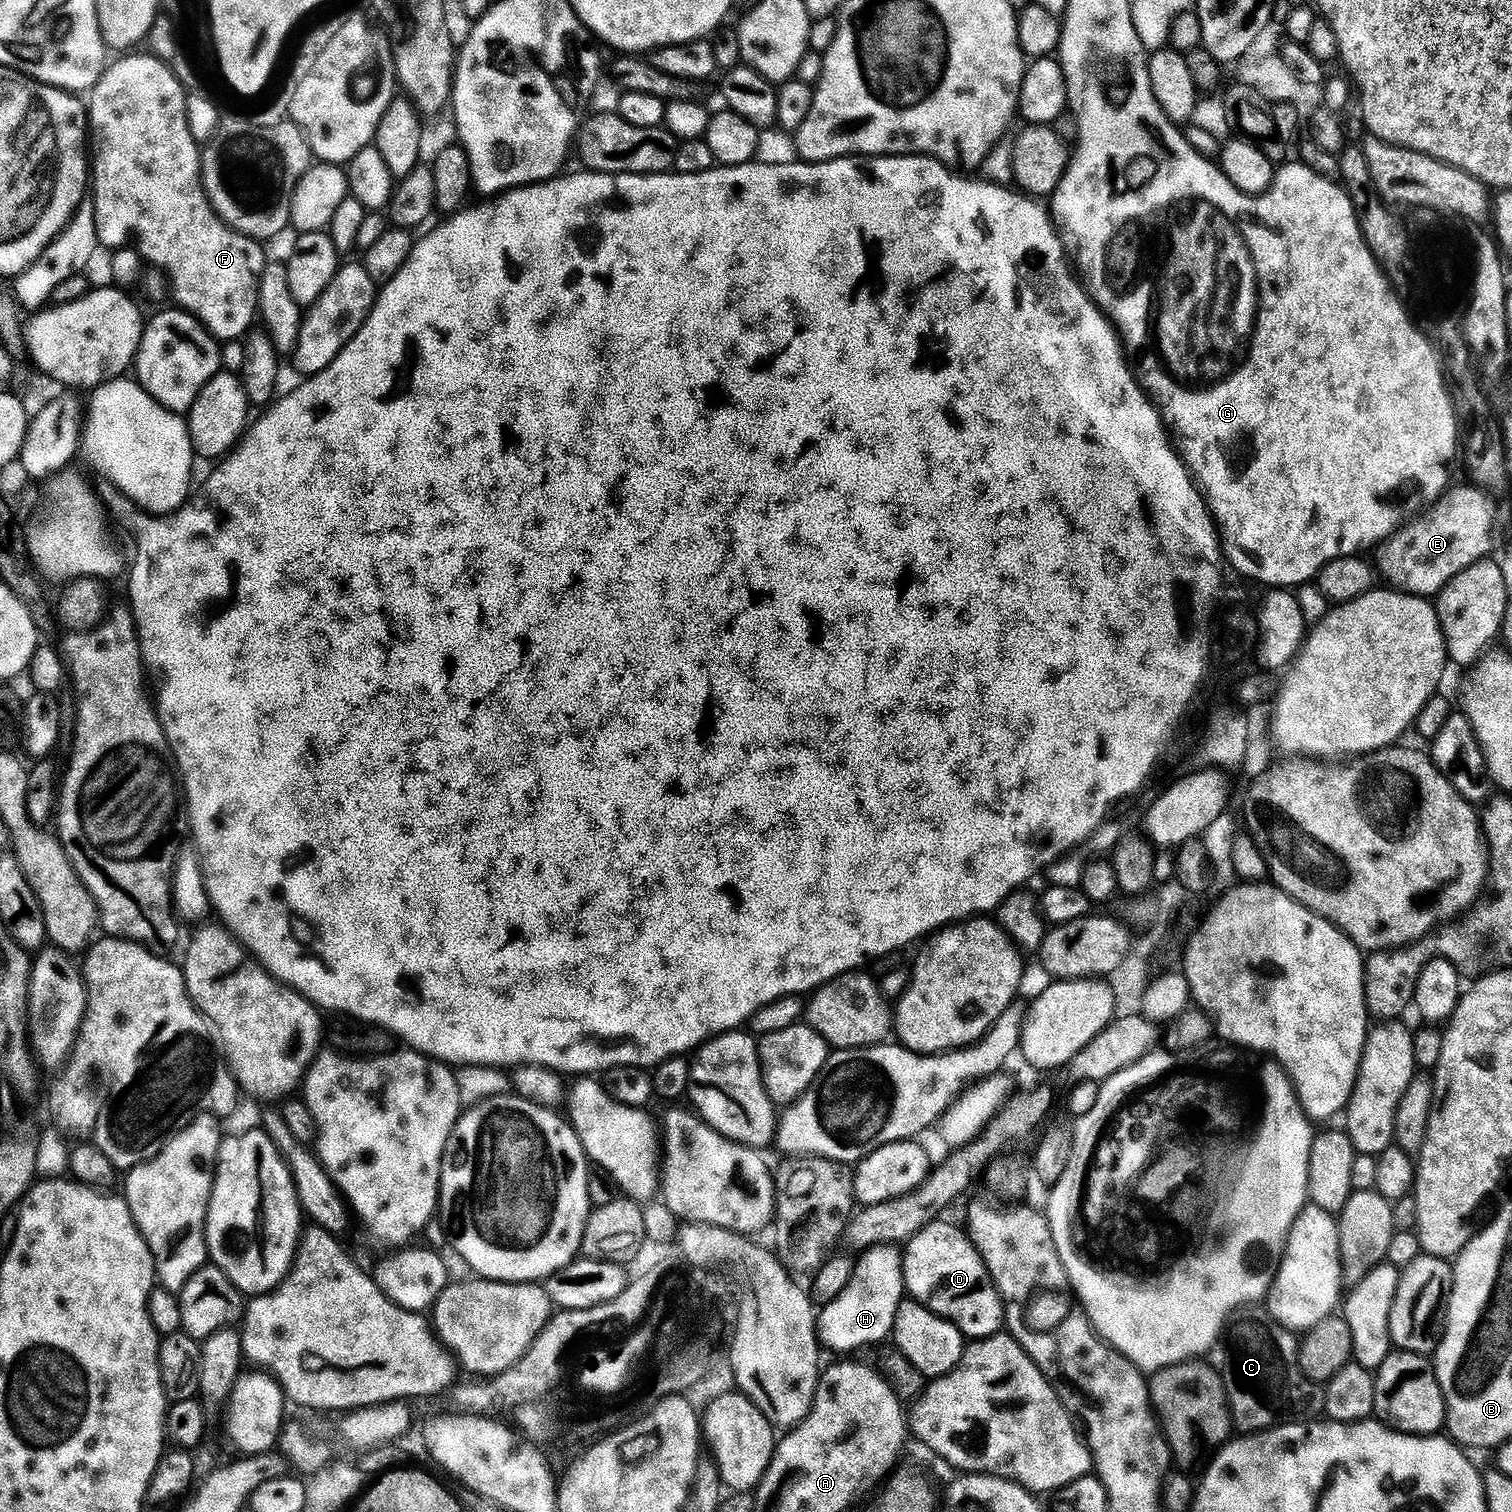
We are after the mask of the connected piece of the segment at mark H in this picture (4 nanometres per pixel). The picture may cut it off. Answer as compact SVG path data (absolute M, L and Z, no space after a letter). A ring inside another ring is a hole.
M888 1246L883 1250L868 1250L847 1287L818 1312L818 1339L825 1349L840 1354L852 1354L855 1348L880 1344L891 1337L898 1306L906 1298L904 1287L904 1257L901 1249Z

